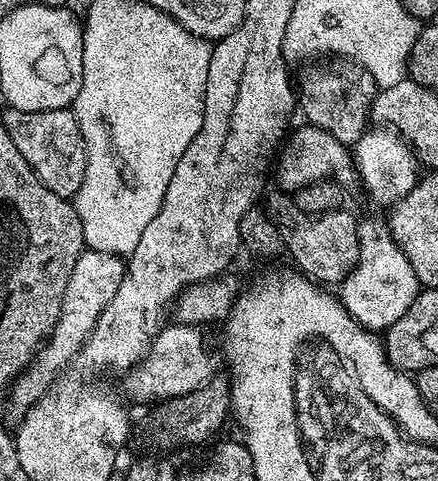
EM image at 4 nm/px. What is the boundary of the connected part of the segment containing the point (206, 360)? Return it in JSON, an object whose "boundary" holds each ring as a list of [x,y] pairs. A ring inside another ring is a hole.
{"boundary":[[[172,322],[163,325],[162,330],[150,342],[145,355],[139,359],[138,365],[129,371],[131,396],[139,398],[142,402],[161,404],[167,398],[184,396],[200,388],[214,377],[219,369],[219,359],[214,359],[210,354],[201,332],[197,326],[182,323]]]}

